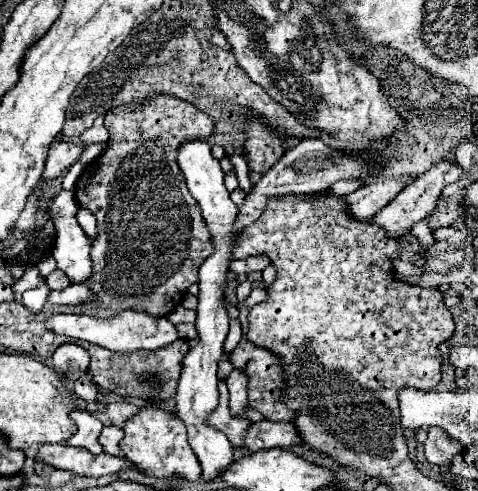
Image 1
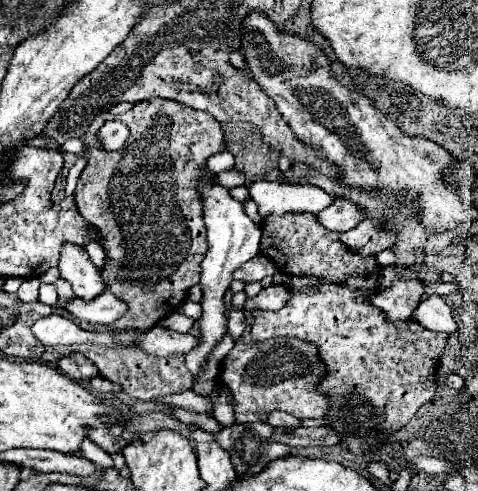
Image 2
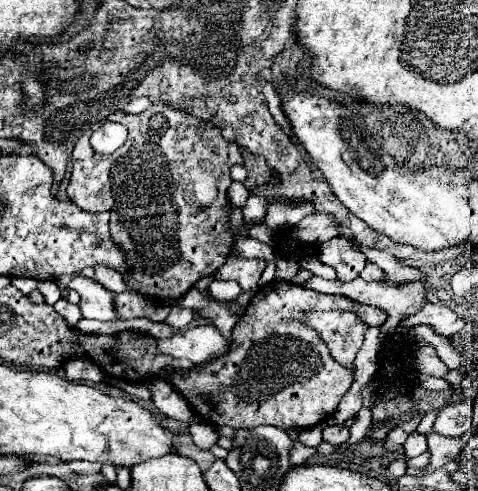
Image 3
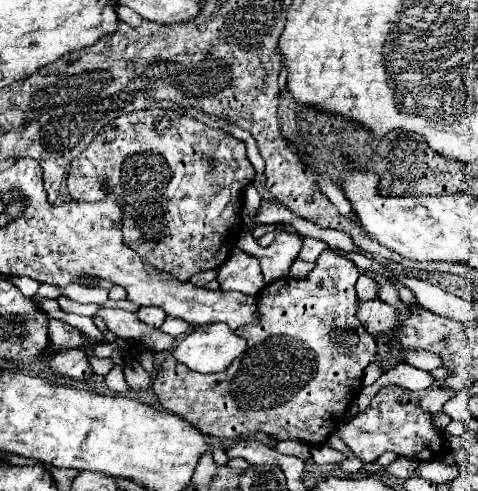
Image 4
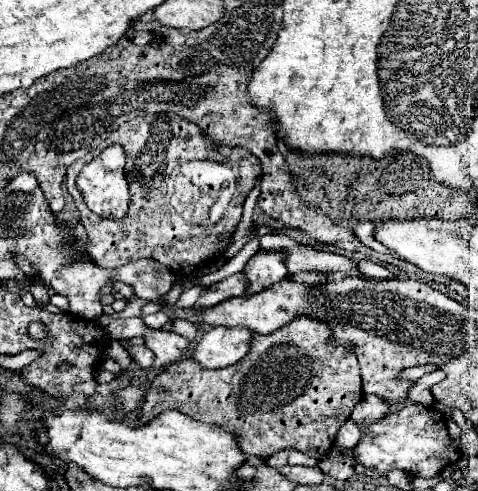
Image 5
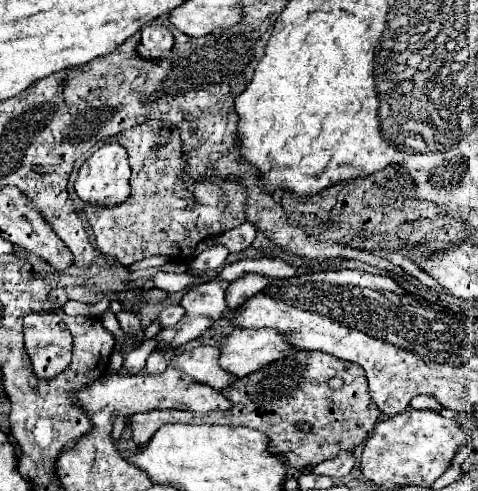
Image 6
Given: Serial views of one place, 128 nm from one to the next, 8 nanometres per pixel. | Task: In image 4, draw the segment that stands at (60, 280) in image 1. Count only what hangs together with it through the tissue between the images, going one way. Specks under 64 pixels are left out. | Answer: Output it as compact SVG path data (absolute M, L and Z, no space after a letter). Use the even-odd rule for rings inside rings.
M50 319L48 333L54 354L66 348L81 348L83 346L84 334L61 320ZM84 347L90 366L96 375L105 376L114 366L111 358L95 357L90 347Z

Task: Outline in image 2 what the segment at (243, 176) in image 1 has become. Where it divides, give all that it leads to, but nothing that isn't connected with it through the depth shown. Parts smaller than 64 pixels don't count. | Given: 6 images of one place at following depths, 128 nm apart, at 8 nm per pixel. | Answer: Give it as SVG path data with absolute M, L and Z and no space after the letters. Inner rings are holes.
M258 180L250 184L250 196L258 204L260 216L284 212L322 212L336 200L334 194L312 184L286 184Z

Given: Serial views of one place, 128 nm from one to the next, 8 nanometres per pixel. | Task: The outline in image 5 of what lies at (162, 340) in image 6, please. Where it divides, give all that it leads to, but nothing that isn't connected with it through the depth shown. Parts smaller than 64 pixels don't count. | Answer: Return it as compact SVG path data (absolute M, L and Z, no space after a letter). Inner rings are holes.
M244 272L228 276L226 280L206 288L206 292L194 304L196 308L210 308L220 300L228 300L232 296L244 296L244 288L248 288L248 280L244 280Z

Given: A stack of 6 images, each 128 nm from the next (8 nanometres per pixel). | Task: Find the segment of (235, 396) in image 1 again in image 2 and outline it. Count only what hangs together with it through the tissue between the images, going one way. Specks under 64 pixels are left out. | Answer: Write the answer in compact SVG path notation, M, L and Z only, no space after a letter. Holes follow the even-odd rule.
M273 411L267 417L268 424L273 427L282 427L286 430L294 430L300 427L300 420L296 417L281 411Z

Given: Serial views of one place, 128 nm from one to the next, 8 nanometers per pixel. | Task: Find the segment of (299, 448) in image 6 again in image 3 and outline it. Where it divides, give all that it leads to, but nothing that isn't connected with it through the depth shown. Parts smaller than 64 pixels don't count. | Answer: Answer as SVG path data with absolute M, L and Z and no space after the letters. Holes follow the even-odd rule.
M338 236L320 244L320 262L336 270L340 282L350 282L360 276L366 266L366 254L362 254L356 240ZM272 280L270 284L264 284L258 288L258 294L250 300L250 306L242 320L232 330L232 344L226 356L210 362L204 370L196 372L190 370L184 376L176 376L172 384L180 390L180 394L188 400L188 404L196 410L196 414L206 420L214 422L216 426L232 426L232 428L256 428L262 424L276 426L280 430L286 428L310 428L330 414L336 412L342 396L352 384L354 372L344 366L340 366L328 352L322 338L312 330L306 328L300 322L300 316L306 310L348 310L356 312L368 326L382 326L386 322L386 312L376 306L364 306L358 302L352 302L344 296L332 296L314 292L308 288L300 288L298 284L284 282L284 280Z

